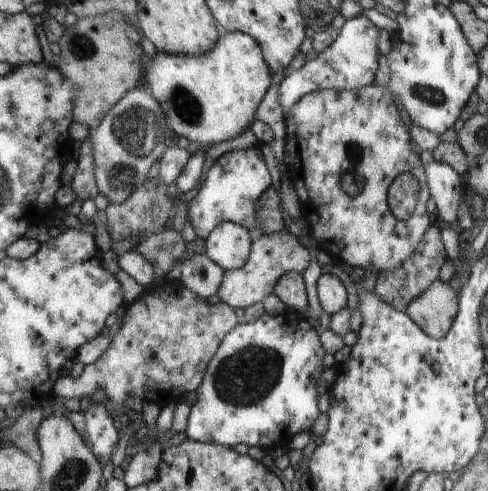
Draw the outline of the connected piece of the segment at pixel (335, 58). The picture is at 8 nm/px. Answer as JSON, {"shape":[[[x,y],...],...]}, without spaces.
{"shape":[[[365,15],[345,19],[337,39],[324,52],[318,53],[314,60],[306,61],[300,70],[292,70],[279,84],[279,99],[285,116],[306,92],[336,88],[356,90],[371,85],[378,70],[378,30]]]}

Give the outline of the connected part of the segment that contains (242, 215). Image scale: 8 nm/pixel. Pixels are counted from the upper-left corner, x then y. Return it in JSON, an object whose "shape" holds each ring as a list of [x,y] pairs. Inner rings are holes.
{"shape":[[[258,147],[236,149],[221,155],[208,170],[202,187],[189,204],[190,224],[198,237],[205,239],[223,222],[245,226],[259,235],[256,200],[272,184],[264,156]]]}

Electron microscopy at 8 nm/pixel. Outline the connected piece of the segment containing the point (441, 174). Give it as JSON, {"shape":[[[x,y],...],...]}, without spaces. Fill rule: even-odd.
{"shape":[[[436,161],[430,162],[424,167],[424,170],[430,194],[436,203],[439,221],[454,224],[454,222],[457,222],[457,210],[465,193],[465,189],[460,184],[459,174],[448,164]]]}

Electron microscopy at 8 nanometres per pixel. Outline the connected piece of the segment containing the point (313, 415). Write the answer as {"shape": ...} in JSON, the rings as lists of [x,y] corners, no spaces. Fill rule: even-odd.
{"shape":[[[294,310],[277,316],[265,312],[253,323],[240,323],[222,341],[221,348],[209,362],[204,381],[196,390],[198,400],[191,407],[185,430],[188,438],[229,446],[231,449],[244,442],[248,446],[258,446],[266,450],[282,442],[289,444],[292,436],[300,432],[311,432],[313,424],[320,416],[316,384],[324,370],[324,349],[324,344],[318,340],[316,329]]]}

